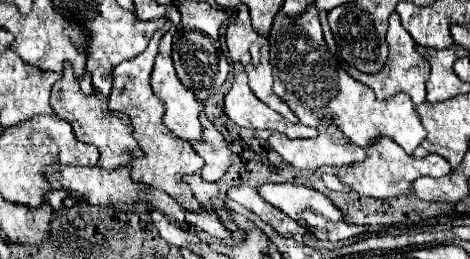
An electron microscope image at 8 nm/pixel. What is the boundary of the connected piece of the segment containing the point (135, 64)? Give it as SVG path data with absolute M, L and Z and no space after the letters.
M151 44L143 54L135 56L127 62L121 62L117 68L113 68L113 88L111 88L111 96L109 96L109 108L125 112L131 118L133 136L139 142L139 148L143 152L143 156L139 160L129 162L133 180L155 186L155 188L161 188L171 198L175 198L185 210L197 212L201 208L201 204L195 200L195 196L187 188L187 184L181 182L181 176L199 172L201 166L203 166L203 160L191 148L189 142L177 138L161 122L163 114L165 114L165 106L161 106L161 100L151 92L151 84L149 84L155 56L157 56L157 44Z

